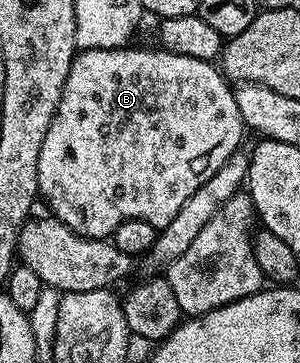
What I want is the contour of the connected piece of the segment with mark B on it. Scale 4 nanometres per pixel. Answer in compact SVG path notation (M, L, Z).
M122 47L119 49L83 49L78 52L71 63L71 71L67 75L67 83L63 87L63 95L59 99L59 107L51 119L51 127L47 127L47 135L43 139L43 147L39 151L39 165L37 167L37 191L40 200L49 204L48 212L62 221L71 232L79 237L90 239L105 239L113 235L125 221L143 220L160 231L165 229L189 199L209 179L215 175L233 153L242 148L241 129L243 122L241 112L237 106L236 92L230 82L223 76L216 64L200 61L187 55L167 53L160 47L154 49L133 49Z

